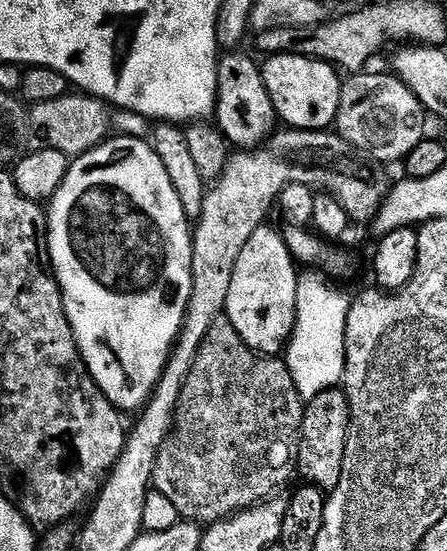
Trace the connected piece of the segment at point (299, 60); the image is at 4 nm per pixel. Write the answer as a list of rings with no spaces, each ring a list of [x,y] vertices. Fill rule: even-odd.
[[[277,53],[265,61],[268,62],[263,62],[262,72],[266,91],[274,103],[277,118],[287,128],[328,131],[337,124],[342,84],[337,66],[293,53]]]

